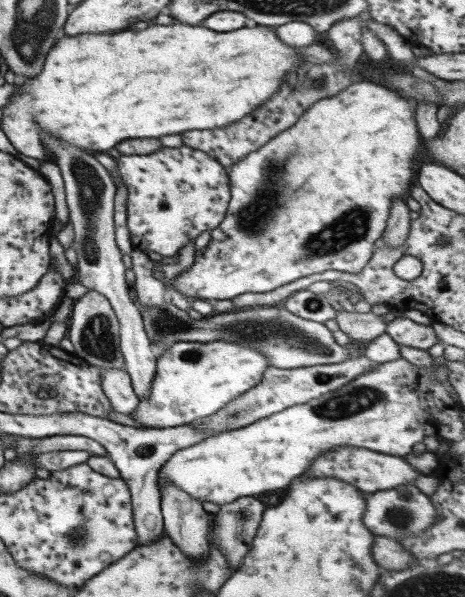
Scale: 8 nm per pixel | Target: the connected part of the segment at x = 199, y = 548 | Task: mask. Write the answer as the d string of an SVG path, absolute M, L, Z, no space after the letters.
M168 483L159 490L159 507L163 518L163 531L167 537L181 550L186 557L204 560L208 554L210 541L210 524L214 515L205 513L201 502L180 490L176 485Z

